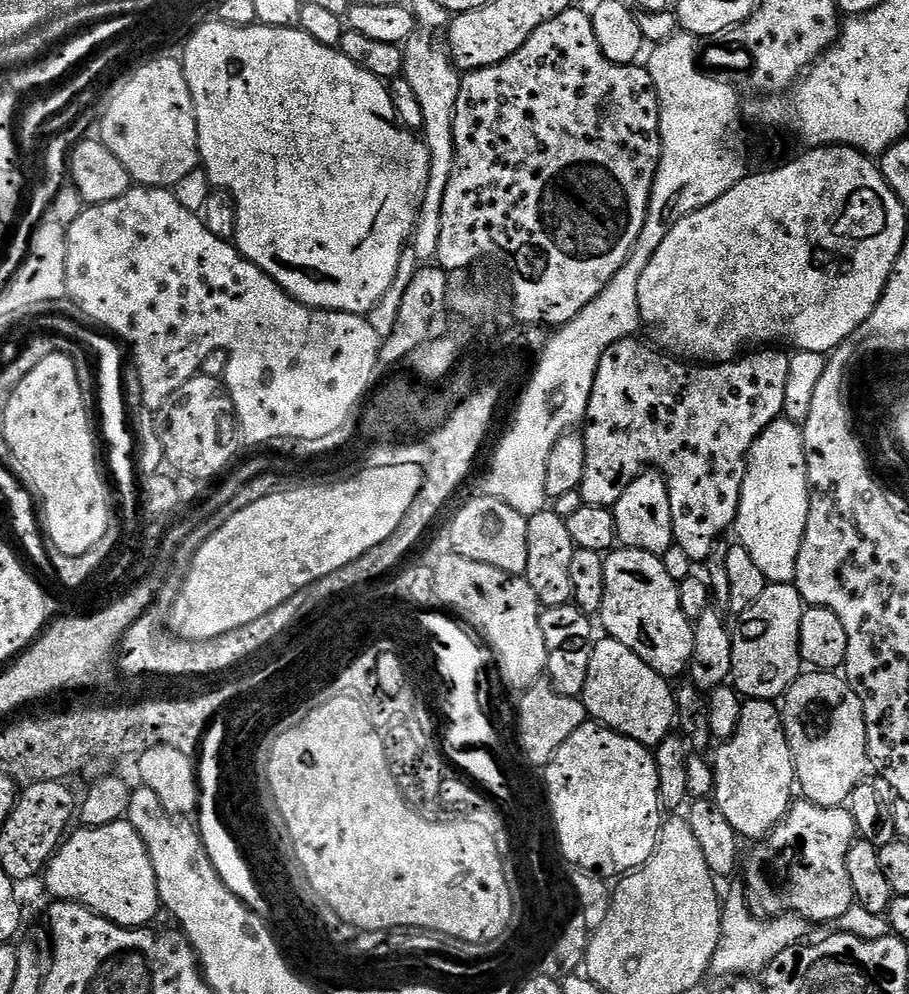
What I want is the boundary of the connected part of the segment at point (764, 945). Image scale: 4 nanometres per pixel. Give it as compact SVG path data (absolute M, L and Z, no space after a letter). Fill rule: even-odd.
M743 891L732 892L723 901L720 909L720 941L712 959L711 971L727 978L744 978L749 974L763 973L768 963L782 950L809 939L809 921L800 916L785 914L761 918L748 908ZM756 972L756 973L752 973Z

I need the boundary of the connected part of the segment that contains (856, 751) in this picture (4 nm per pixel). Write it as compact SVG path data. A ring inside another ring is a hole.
M808 670L796 680L782 697L784 732L788 735L792 761L796 767L796 783L803 799L823 808L839 808L847 805L854 789L865 779L869 771L868 747L866 746L866 722L862 702L848 685L843 675L832 670Z

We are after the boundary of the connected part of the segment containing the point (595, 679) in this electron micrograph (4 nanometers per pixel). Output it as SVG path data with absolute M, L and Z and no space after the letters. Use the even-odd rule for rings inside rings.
M611 638L597 639L592 646L590 666L582 693L584 709L595 723L644 744L653 740L660 744L677 723L674 688L665 677L655 672L634 650Z

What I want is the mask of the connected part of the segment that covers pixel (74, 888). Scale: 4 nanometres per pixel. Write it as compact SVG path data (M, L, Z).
M123 819L110 826L81 827L79 831L73 831L61 843L42 873L51 899L81 904L123 928L149 927L162 905L148 847L138 830Z

